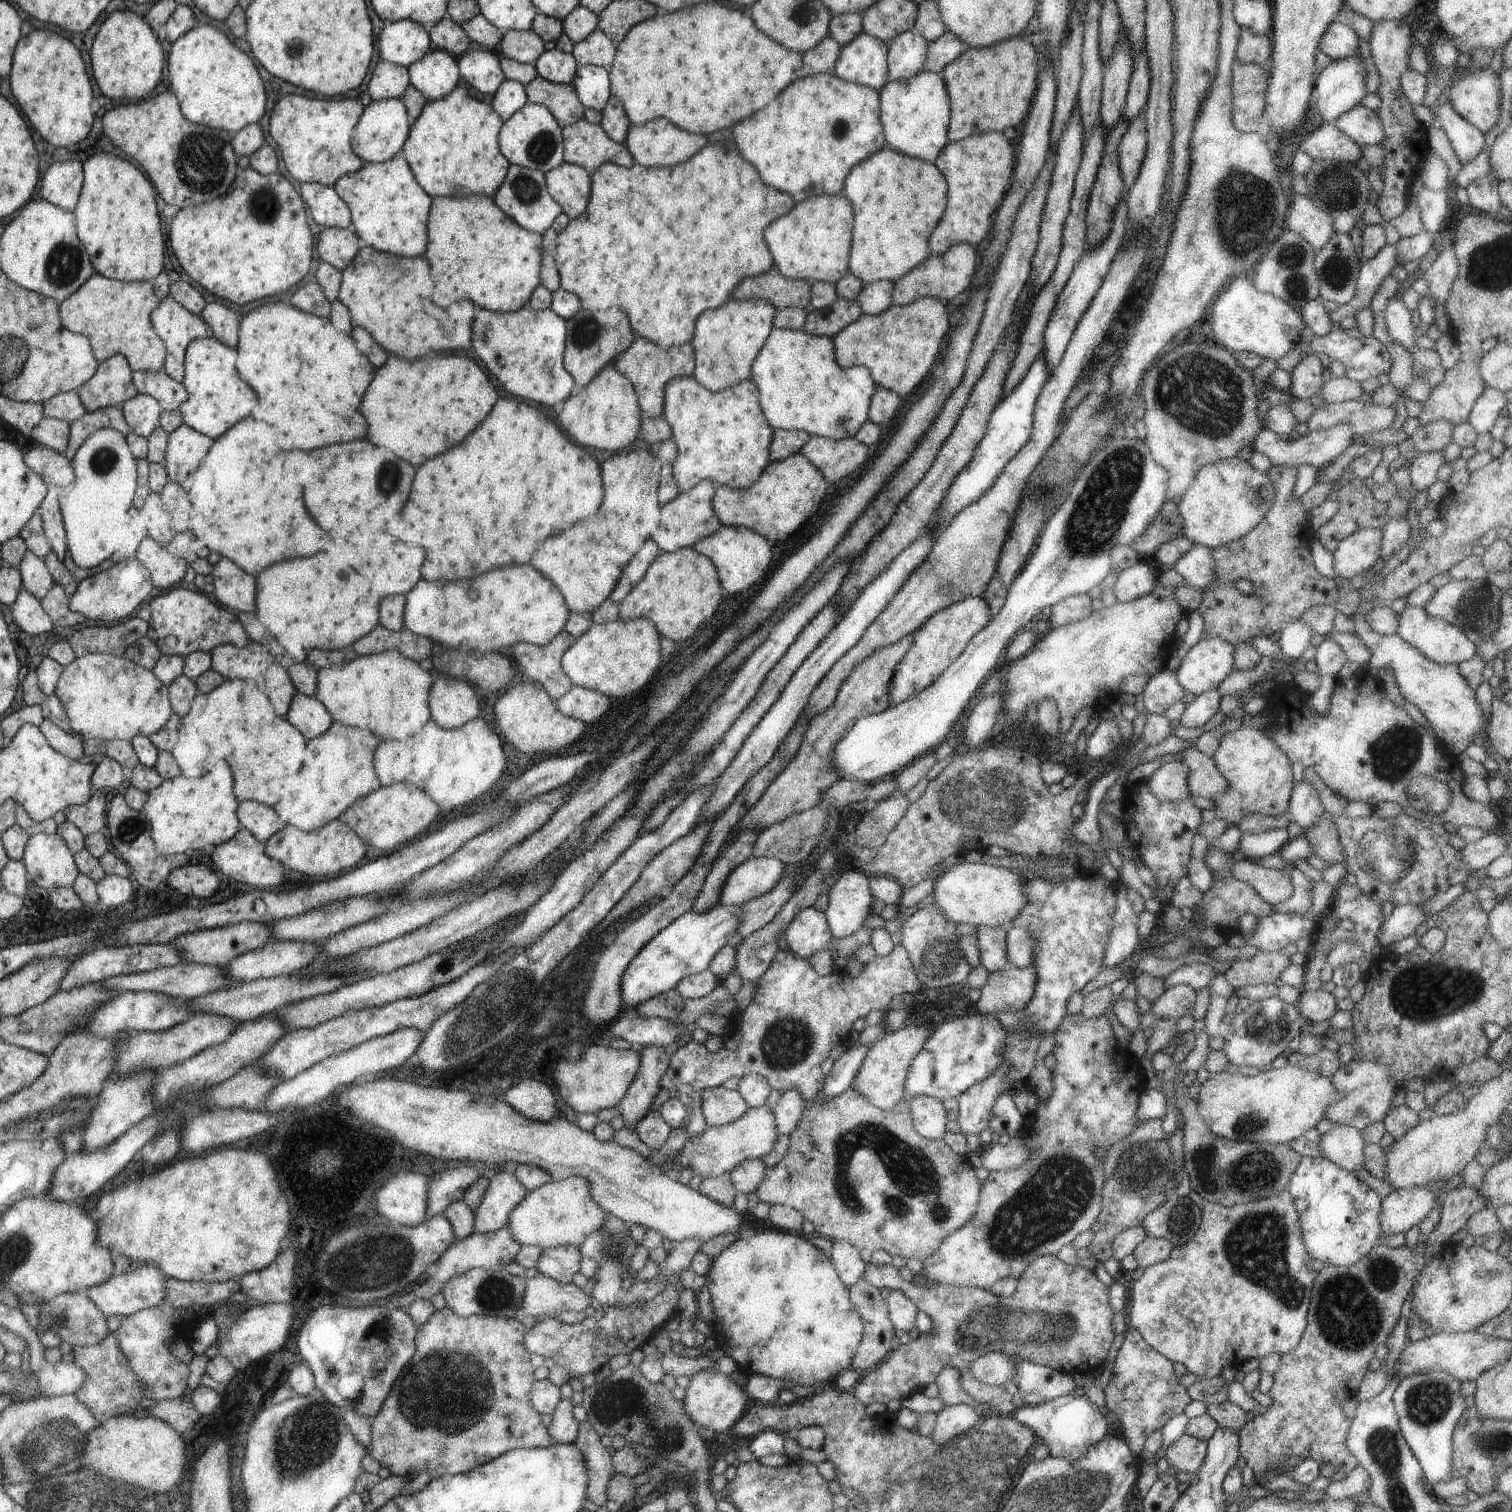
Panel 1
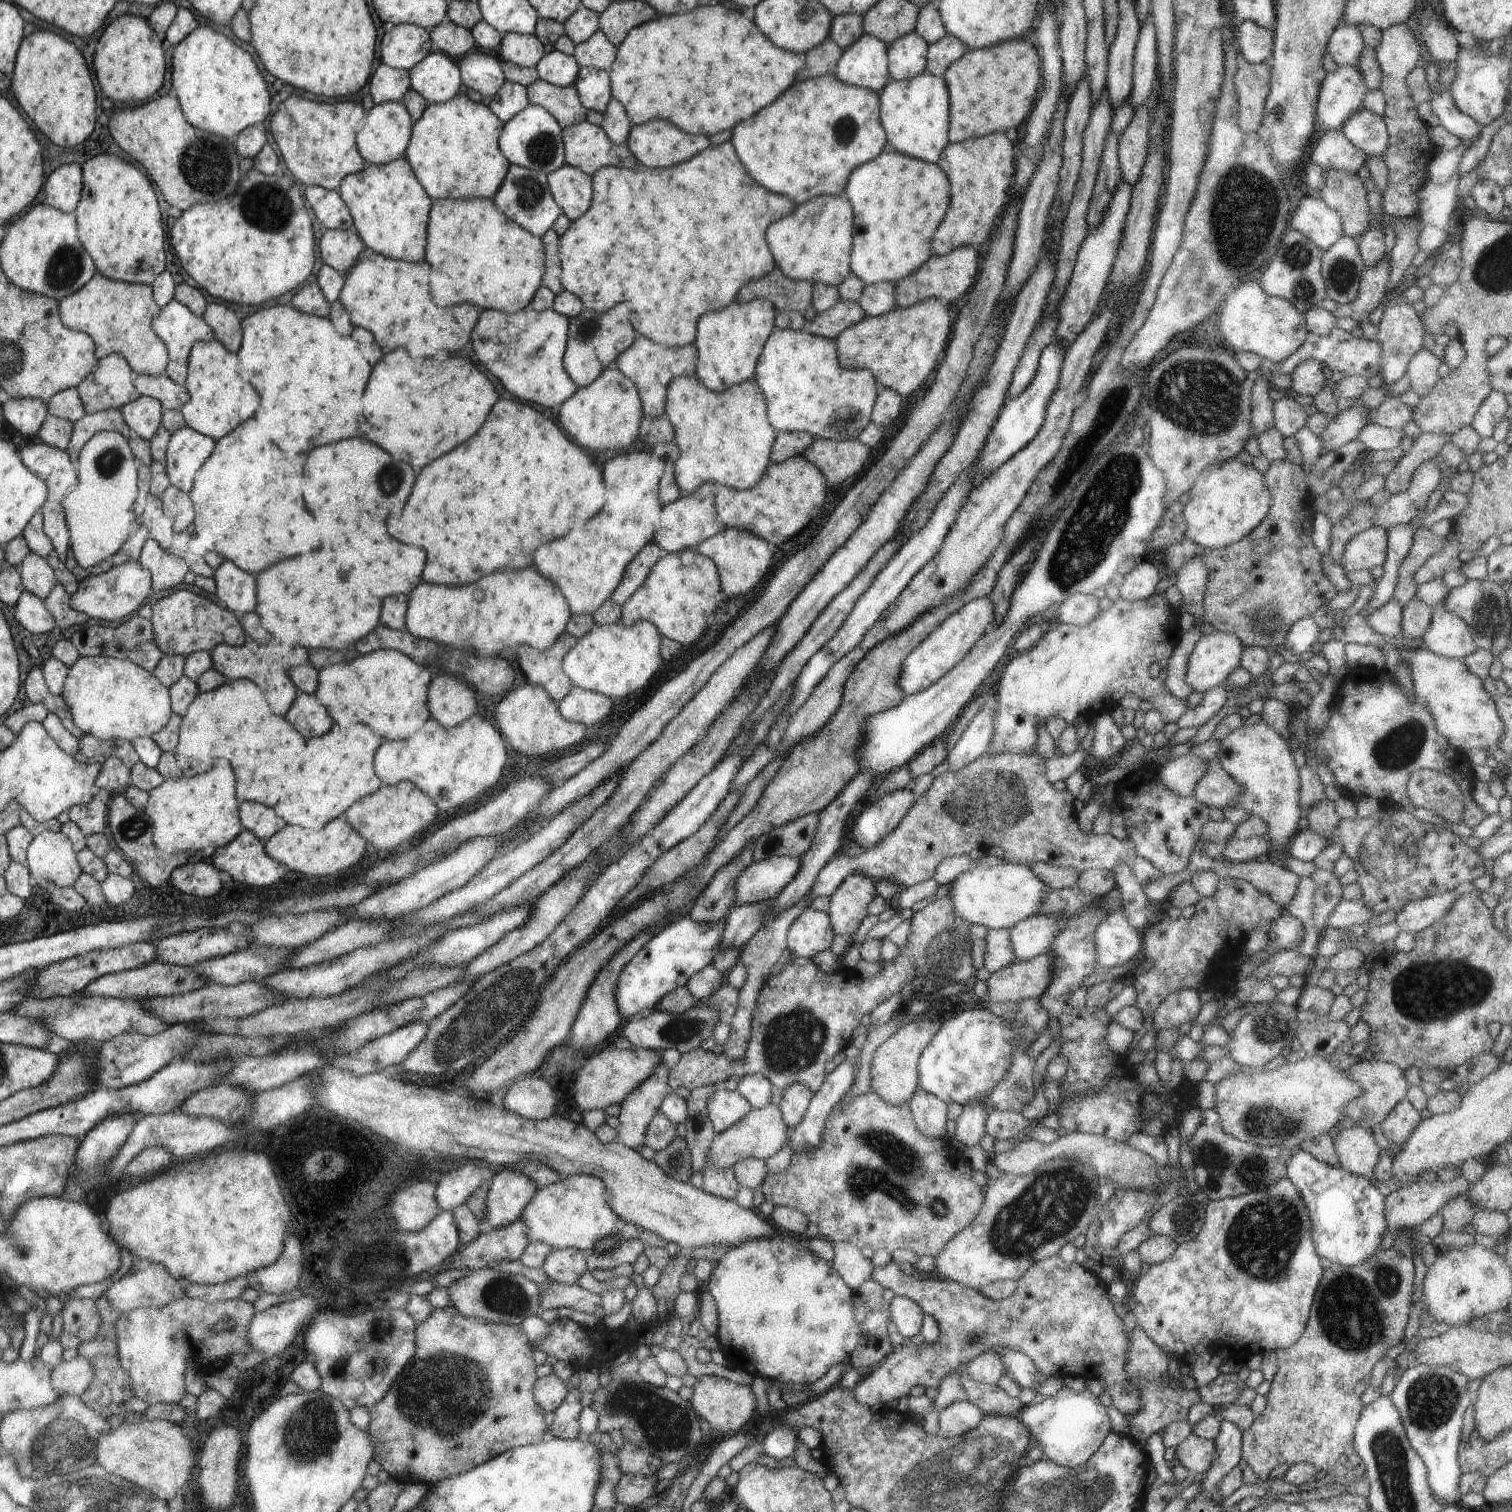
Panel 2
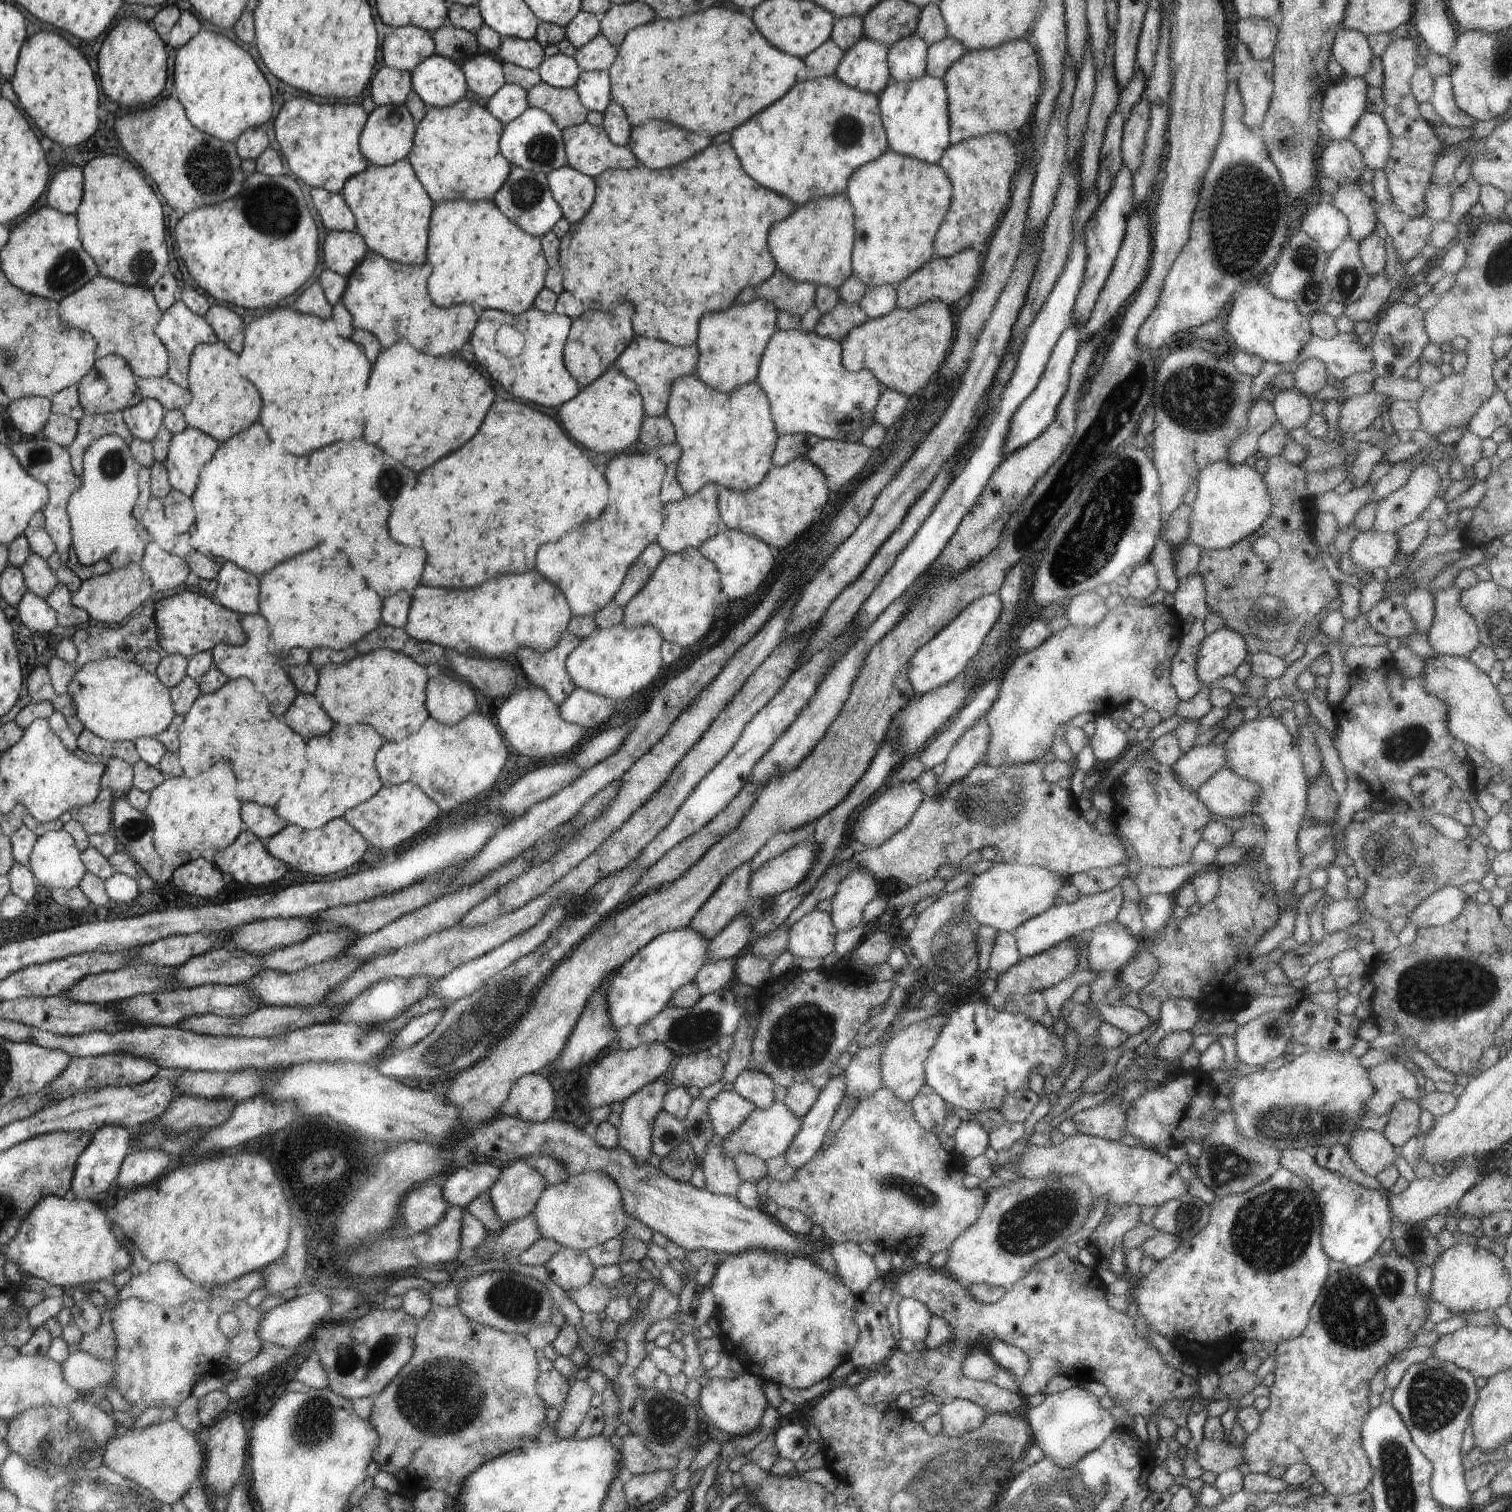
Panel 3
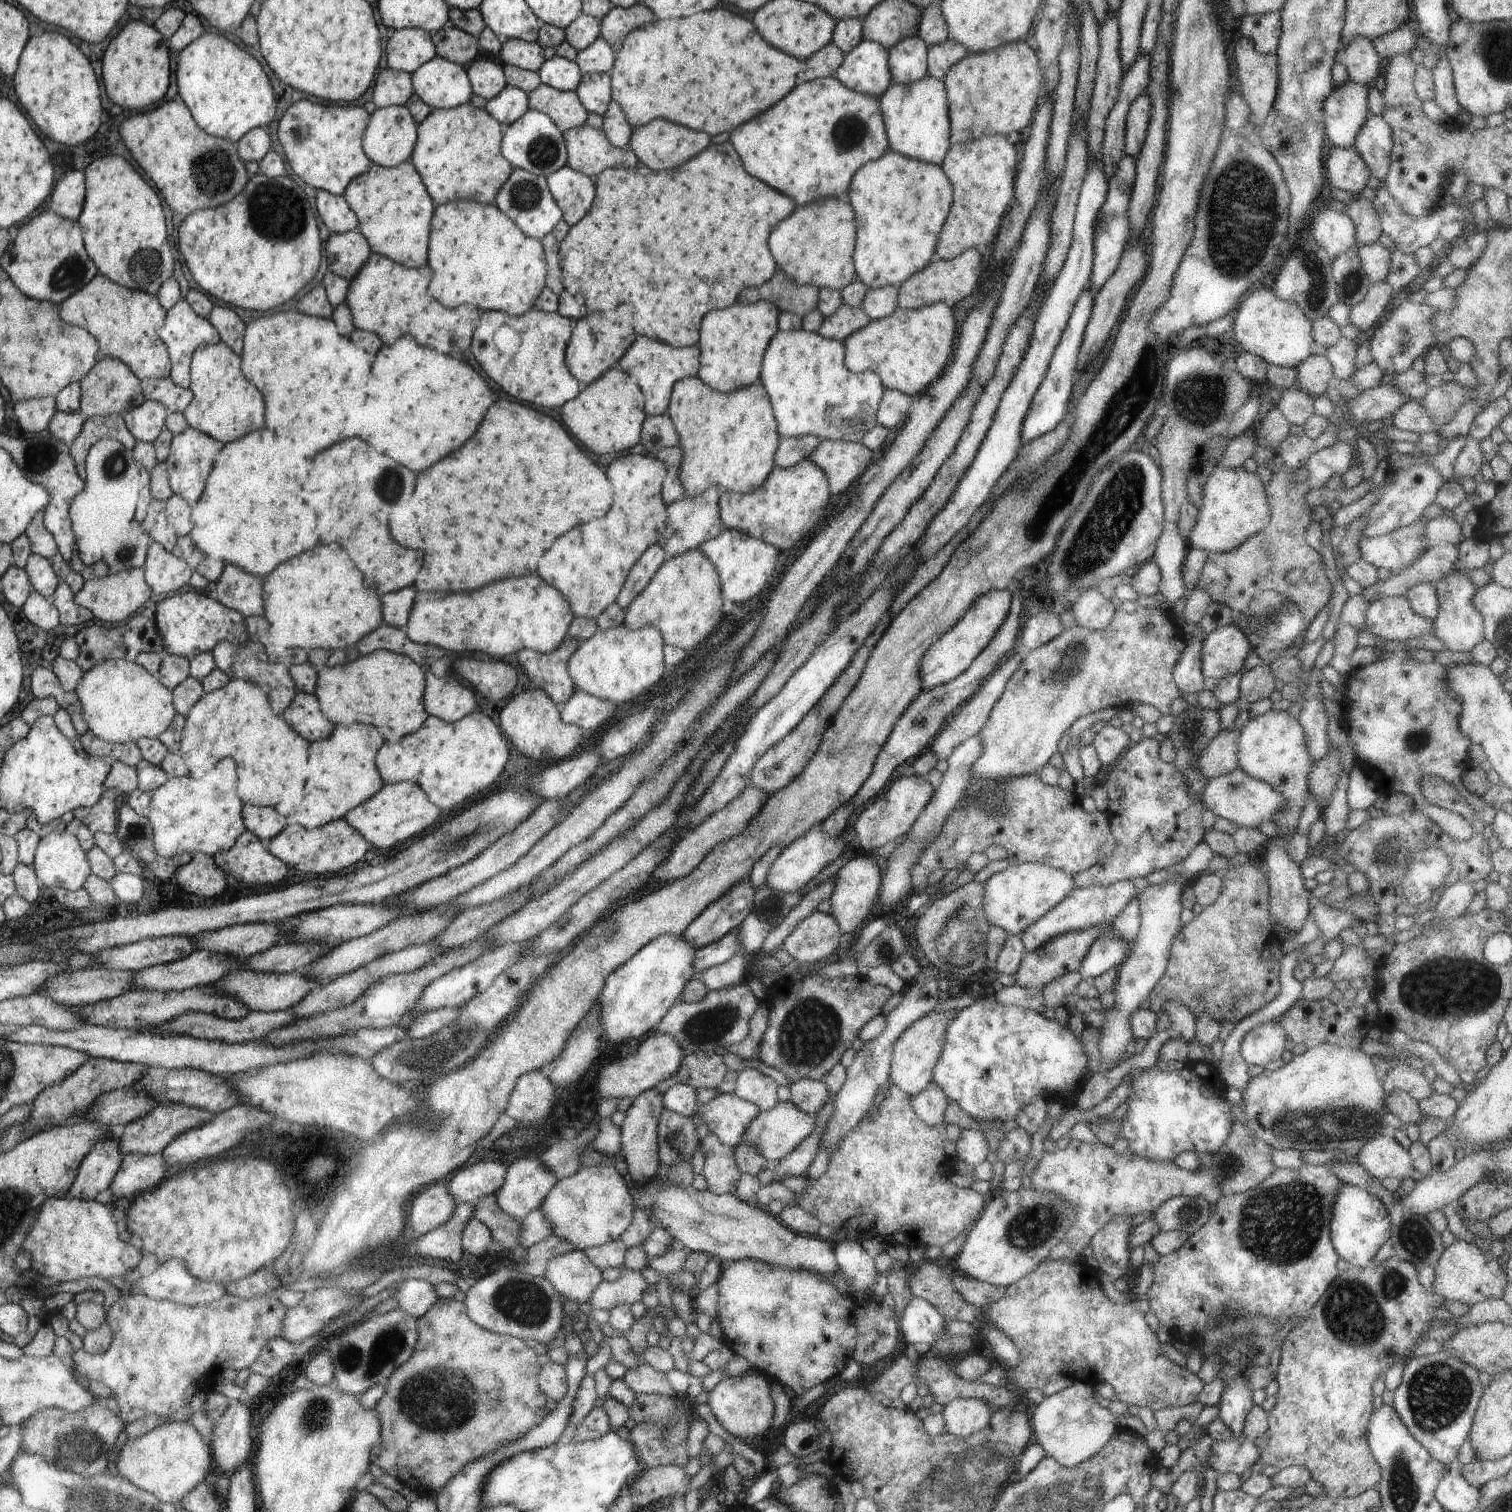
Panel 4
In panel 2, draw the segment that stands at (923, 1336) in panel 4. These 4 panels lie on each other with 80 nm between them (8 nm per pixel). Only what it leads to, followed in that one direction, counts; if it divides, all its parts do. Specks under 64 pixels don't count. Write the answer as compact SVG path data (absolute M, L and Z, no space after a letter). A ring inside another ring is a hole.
M896 1295L890 1303L890 1315L898 1332L905 1339L920 1334L924 1312L916 1302Z

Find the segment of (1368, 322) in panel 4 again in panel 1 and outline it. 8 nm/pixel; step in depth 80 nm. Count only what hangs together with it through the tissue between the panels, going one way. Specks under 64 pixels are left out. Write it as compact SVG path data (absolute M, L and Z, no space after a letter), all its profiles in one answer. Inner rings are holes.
M1387 244L1376 256L1363 261L1362 268L1358 272L1356 292L1352 301L1349 301L1346 305L1339 305L1337 310L1330 313L1333 324L1340 324L1344 320L1344 316L1348 316L1348 314L1355 316L1363 309L1370 308L1370 302L1376 296L1380 284L1395 268L1396 258L1396 246Z

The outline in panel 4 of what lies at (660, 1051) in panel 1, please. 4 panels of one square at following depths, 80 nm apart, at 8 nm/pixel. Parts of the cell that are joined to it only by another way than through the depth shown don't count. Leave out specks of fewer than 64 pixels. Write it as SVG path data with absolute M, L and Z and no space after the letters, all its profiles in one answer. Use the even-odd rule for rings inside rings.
M654 1087L639 1094L632 1102L631 1107L625 1112L624 1122L620 1126L621 1151L619 1154L625 1160L627 1169L635 1183L649 1183L654 1177L658 1177L656 1171L660 1160L657 1153L657 1126L664 1108L663 1095L658 1093L658 1090Z

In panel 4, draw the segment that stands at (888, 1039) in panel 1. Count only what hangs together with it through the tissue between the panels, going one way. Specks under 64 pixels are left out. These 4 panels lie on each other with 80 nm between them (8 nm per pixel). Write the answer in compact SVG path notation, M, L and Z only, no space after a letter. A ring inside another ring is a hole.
M956 1011L928 1013L913 1022L902 1032L895 1042L889 1082L896 1085L906 1095L911 1097L920 1094L933 1080L933 1066L940 1056L941 1048L945 1045L945 1032L948 1025L956 1018Z

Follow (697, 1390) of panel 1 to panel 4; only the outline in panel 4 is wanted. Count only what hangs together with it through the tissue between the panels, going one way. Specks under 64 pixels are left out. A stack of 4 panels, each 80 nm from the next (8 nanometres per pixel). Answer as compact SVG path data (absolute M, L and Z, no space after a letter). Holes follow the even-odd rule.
M758 1373L754 1375L744 1375L743 1377L728 1377L718 1381L718 1384L709 1391L707 1404L715 1416L716 1420L734 1436L742 1440L754 1438L754 1436L768 1436L769 1444L784 1441L784 1427L790 1422L796 1421L796 1412L789 1414L784 1426L774 1428L772 1419L774 1414L774 1403L770 1397L770 1379Z

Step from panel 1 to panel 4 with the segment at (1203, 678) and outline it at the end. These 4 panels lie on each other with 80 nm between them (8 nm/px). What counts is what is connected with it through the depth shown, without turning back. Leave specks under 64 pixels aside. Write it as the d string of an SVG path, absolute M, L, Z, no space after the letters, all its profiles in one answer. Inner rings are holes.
M1234 623L1207 634L1202 644L1203 675L1218 680L1240 672L1251 651L1250 639Z

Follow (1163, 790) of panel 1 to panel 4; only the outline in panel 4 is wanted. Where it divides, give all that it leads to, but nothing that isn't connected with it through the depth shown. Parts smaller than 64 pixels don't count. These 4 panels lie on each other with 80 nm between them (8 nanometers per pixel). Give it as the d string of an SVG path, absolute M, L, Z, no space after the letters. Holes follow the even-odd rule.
M1232 728L1222 730L1206 745L1195 762L1195 768L1204 779L1213 779L1239 768L1237 738L1240 731L1232 731Z

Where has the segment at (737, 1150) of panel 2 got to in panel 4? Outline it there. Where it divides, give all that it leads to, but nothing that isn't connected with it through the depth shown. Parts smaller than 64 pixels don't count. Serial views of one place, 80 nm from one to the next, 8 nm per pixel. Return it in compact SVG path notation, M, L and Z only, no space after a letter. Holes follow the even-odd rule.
M778 1101L775 1107L767 1111L760 1111L747 1131L742 1135L738 1145L753 1145L771 1166L782 1160L797 1144L811 1135L815 1127L815 1116L805 1113L792 1101Z

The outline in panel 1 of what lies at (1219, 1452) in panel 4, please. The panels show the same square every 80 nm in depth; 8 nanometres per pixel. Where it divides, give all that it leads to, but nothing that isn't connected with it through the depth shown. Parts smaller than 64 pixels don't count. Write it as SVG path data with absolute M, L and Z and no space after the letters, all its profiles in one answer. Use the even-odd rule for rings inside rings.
M1184 1434L1166 1450L1165 1458L1168 1459L1168 1464L1177 1471L1195 1475L1202 1468L1207 1452L1208 1441L1196 1440Z

